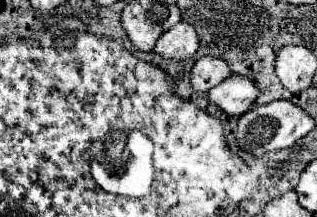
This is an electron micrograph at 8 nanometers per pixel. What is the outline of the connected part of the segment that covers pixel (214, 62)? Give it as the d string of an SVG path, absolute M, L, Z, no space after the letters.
M204 56L204 58L198 58L198 62L194 64L190 78L192 78L192 86L198 92L208 92L210 88L226 80L230 74L232 70L228 68L228 64L224 64L224 60L216 56Z

